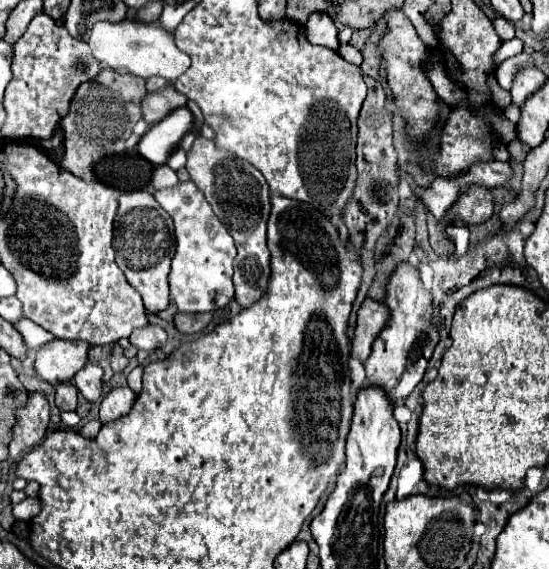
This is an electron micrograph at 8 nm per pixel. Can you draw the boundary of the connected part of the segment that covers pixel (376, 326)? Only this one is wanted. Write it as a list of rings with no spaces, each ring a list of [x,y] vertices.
[[[365,300],[357,312],[355,336],[351,340],[351,356],[365,362],[371,354],[371,344],[383,330],[389,318],[389,310],[385,304],[375,300]]]

